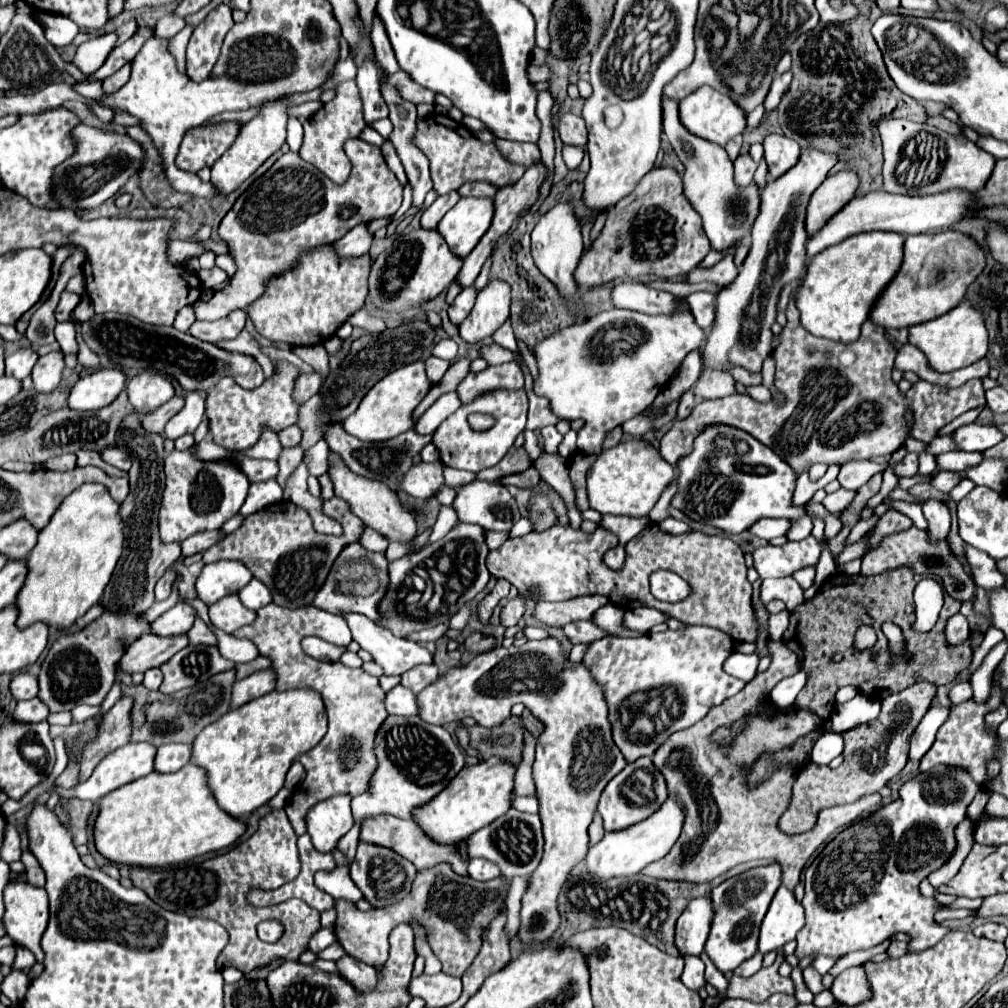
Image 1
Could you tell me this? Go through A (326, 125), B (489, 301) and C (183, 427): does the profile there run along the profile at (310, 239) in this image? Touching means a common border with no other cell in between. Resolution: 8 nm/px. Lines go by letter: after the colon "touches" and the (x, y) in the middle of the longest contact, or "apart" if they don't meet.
A: touches (323, 172)
B: apart
C: apart

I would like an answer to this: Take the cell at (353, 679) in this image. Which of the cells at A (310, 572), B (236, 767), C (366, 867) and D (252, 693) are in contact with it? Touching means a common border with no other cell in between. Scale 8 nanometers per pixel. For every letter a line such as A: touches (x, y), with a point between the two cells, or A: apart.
A: touches (290, 608)
B: touches (307, 688)
C: apart
D: touches (275, 677)

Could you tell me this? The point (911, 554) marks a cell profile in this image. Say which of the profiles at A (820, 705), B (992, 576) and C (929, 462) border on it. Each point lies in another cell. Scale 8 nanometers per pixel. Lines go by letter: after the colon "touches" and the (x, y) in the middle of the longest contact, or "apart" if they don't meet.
A: touches (895, 568)
B: touches (974, 581)
C: apart

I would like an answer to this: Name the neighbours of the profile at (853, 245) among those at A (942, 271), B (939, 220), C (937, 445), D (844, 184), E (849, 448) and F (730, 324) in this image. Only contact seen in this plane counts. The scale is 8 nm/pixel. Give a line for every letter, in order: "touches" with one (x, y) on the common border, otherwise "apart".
A: touches (890, 280)
B: touches (857, 233)
C: apart
D: apart
E: touches (821, 337)
F: touches (803, 273)

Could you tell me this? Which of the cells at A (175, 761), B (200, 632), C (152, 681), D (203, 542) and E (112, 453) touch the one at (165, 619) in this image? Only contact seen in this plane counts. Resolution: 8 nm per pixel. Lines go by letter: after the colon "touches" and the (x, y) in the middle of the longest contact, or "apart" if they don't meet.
A: apart
B: touches (191, 625)
C: apart
D: apart
E: apart

